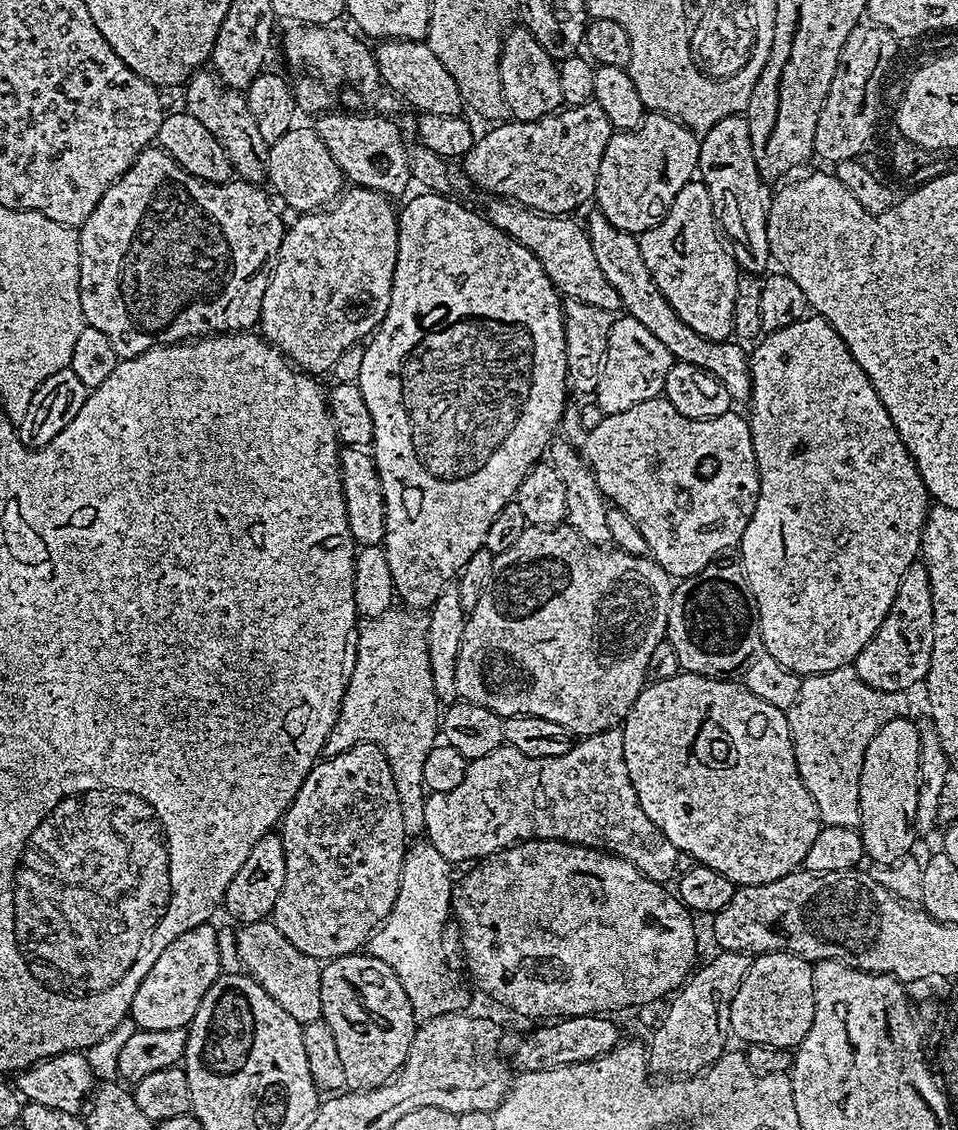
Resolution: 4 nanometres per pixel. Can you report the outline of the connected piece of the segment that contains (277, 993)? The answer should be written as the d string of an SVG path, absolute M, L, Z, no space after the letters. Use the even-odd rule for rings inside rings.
M244 924L241 932L236 936L236 952L240 955L240 960L244 963L244 968L257 980L259 987L265 996L268 996L278 1005L287 1016L293 1016L295 1020L308 1022L317 1015L318 1012L318 992L315 987L307 988L304 985L304 976L296 969L298 953L292 944L286 946L287 938L276 929L275 924L271 926L257 926L254 924Z

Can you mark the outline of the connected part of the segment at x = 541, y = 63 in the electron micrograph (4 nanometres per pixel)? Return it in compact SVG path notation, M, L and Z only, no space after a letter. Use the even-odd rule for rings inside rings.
M523 26L507 33L500 57L500 77L503 78L506 108L518 120L540 120L550 116L564 104L562 86L558 86L558 64L538 46L538 42Z

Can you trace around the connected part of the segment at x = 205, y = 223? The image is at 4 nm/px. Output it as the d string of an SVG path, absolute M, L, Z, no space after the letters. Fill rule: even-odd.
M147 146L136 155L136 161L130 165L114 183L109 186L94 210L78 228L78 239L80 241L80 296L81 314L86 321L87 327L94 330L102 330L106 338L110 338L110 346L120 348L120 340L124 340L124 284L140 284L136 288L136 323L128 328L134 328L134 340L143 341L149 349L157 342L188 342L193 338L203 337L205 334L231 334L251 329L259 321L260 307L262 306L262 294L266 294L266 286L270 269L274 264L274 257L280 251L280 242L286 231L285 225L280 225L280 216L272 209L268 196L263 187L249 184L247 180L239 178L229 179L227 182L210 184L207 182L196 182L191 186L192 196L184 188L176 192L176 180L168 176L170 161L168 153L158 146Z

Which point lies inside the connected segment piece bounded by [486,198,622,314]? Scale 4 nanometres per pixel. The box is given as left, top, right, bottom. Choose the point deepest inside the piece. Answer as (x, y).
(564, 250)

